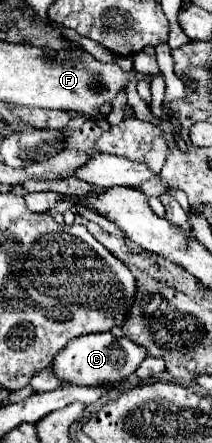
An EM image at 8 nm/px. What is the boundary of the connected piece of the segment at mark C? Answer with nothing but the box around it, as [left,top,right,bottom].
[51,333,147,387]

